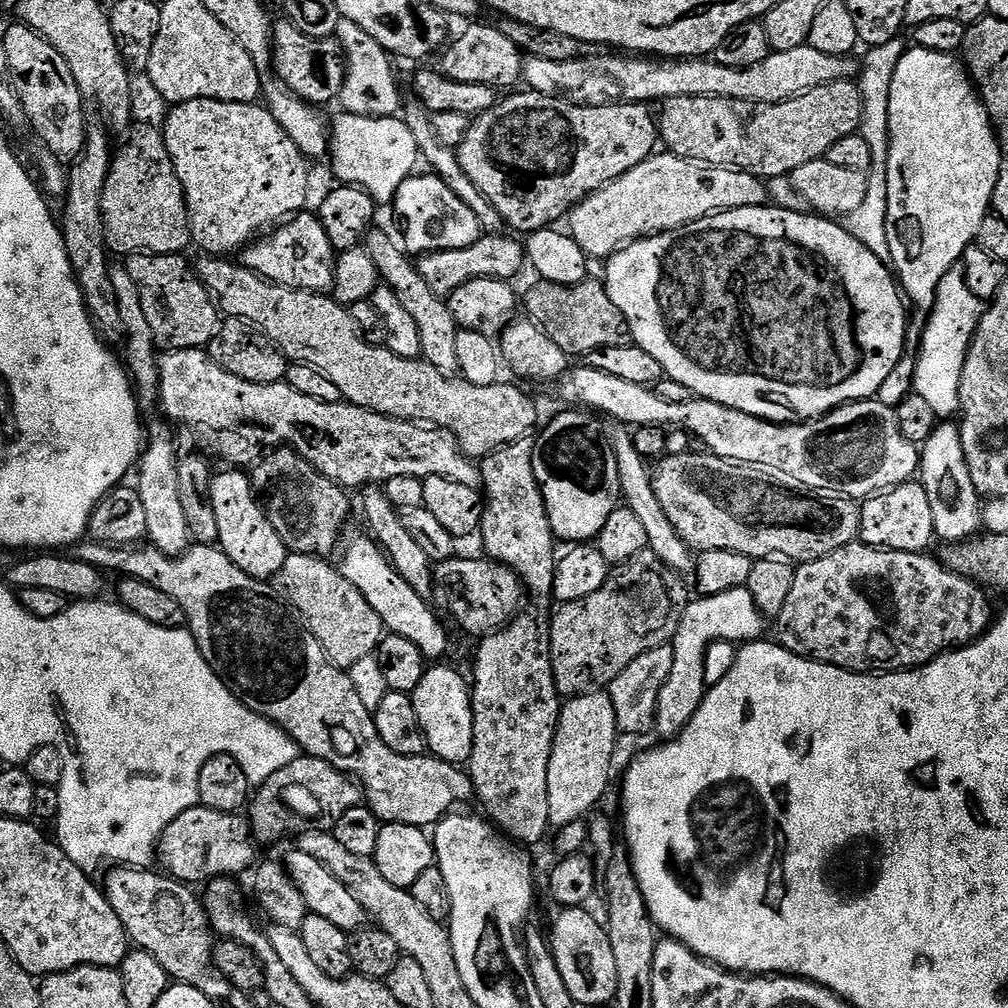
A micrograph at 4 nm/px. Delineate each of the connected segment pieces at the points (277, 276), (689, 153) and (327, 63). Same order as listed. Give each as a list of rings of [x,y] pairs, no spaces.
[[[308,210],[301,211],[291,217],[283,226],[277,227],[271,234],[257,239],[255,242],[243,249],[243,267],[252,269],[257,276],[263,276],[269,282],[275,282],[281,286],[288,286],[293,283],[295,276],[308,276],[309,285],[316,286],[320,279],[325,279],[326,272],[320,269],[320,264],[312,260],[321,252],[324,255],[325,269],[331,270],[336,267],[338,255],[333,248],[330,238],[324,233],[324,224],[320,221],[319,215],[308,213]]]
[[[839,80],[818,86],[781,104],[679,96],[663,101],[658,134],[674,156],[715,168],[731,168],[752,176],[788,176],[806,162],[823,160],[844,138],[859,133],[862,94],[859,83]]]
[[[286,18],[273,25],[273,69],[285,89],[313,106],[339,101],[346,82],[347,62],[335,39],[314,40]]]

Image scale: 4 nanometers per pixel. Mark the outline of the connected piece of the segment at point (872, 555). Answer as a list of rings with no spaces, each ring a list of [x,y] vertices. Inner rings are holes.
[[[853,542],[834,550],[834,554],[826,554],[826,558],[811,560],[809,564],[801,564],[796,568],[794,586],[790,586],[790,594],[786,594],[786,602],[782,610],[775,617],[776,636],[775,639],[790,651],[800,656],[807,656],[809,660],[816,660],[820,664],[833,664],[844,668],[848,672],[861,674],[883,674],[885,672],[902,672],[919,668],[921,664],[928,664],[938,656],[944,655],[957,648],[963,648],[980,639],[994,623],[994,612],[992,616],[992,604],[988,601],[989,593],[977,581],[968,579],[967,576],[959,576],[945,568],[939,559],[936,560],[932,554],[923,552],[889,552],[882,548],[872,548],[868,544]]]

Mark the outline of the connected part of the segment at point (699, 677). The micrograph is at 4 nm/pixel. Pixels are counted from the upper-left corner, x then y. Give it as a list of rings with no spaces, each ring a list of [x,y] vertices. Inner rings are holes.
[[[747,587],[726,590],[726,594],[700,596],[689,603],[677,628],[676,636],[670,641],[674,650],[674,670],[670,674],[666,686],[662,688],[662,694],[658,698],[656,727],[654,729],[655,735],[660,735],[660,738],[675,738],[687,726],[690,718],[694,718],[698,706],[704,701],[706,691],[706,683],[704,684],[704,659],[708,656],[708,647],[711,644],[718,643],[719,640],[740,640],[739,642],[759,641],[763,637],[760,635],[764,632],[764,620],[766,620],[765,613],[760,611],[759,606],[754,602],[754,598],[748,592]]]

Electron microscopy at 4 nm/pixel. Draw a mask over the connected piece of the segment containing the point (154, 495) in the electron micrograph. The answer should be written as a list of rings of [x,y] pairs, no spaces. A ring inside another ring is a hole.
[[[158,434],[141,453],[136,470],[136,475],[138,474],[136,489],[144,507],[147,539],[154,548],[162,550],[167,556],[180,556],[188,550],[192,540],[186,526],[181,494],[178,493],[178,464],[178,451],[176,452],[169,436]]]

